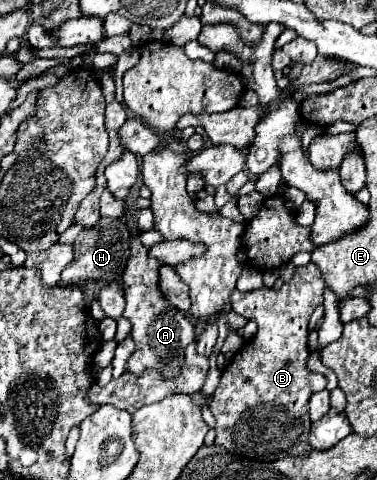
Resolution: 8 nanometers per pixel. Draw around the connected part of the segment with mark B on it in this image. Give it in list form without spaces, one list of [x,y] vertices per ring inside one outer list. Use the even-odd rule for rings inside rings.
[[[314,263],[306,267],[296,267],[296,275],[284,283],[280,289],[258,289],[258,291],[234,291],[230,295],[232,307],[236,313],[244,315],[246,319],[254,319],[258,323],[258,333],[254,339],[246,341],[244,347],[232,357],[228,367],[224,369],[220,383],[214,395],[204,399],[204,393],[192,393],[190,399],[194,405],[202,407],[204,403],[216,417],[216,443],[226,447],[230,453],[254,459],[254,461],[278,461],[296,455],[308,455],[312,451],[308,443],[310,431],[310,417],[308,417],[308,399],[312,393],[322,391],[326,387],[326,377],[308,371],[306,361],[310,357],[308,349],[308,321],[312,311],[324,303],[324,281],[322,273]]]

